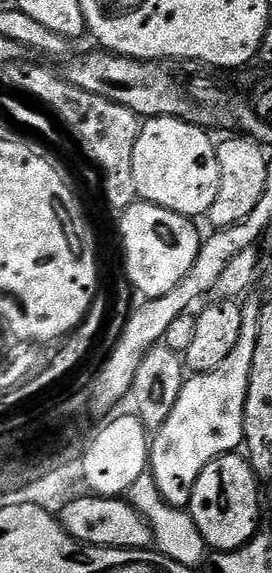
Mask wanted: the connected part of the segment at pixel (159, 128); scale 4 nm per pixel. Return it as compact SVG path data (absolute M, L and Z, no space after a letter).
M151 117L141 122L136 139L136 151L132 151L132 179L136 179L139 198L151 201L156 207L176 211L191 219L205 218L216 195L220 195L220 163L215 142L203 126L184 121L180 117Z

